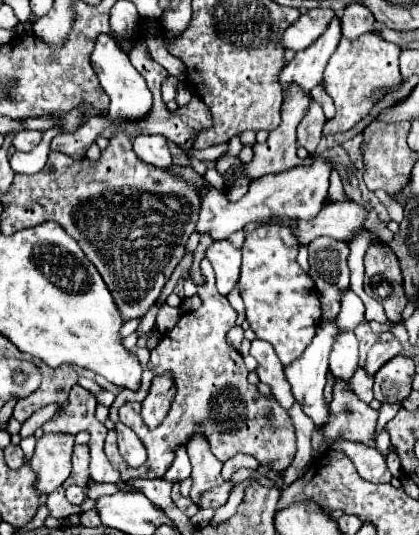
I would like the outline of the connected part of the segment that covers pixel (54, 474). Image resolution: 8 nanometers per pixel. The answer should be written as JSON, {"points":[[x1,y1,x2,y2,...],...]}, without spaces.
{"points":[[44,433,30,459,30,467,38,473,38,493,52,493,70,477,70,455,74,447,74,435]]}

